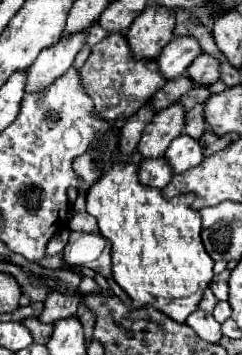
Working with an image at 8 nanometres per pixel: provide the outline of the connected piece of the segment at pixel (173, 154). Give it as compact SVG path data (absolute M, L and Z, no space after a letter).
M179 135L165 151L165 157L175 173L183 173L203 161L201 143L197 139L189 139L189 135Z

